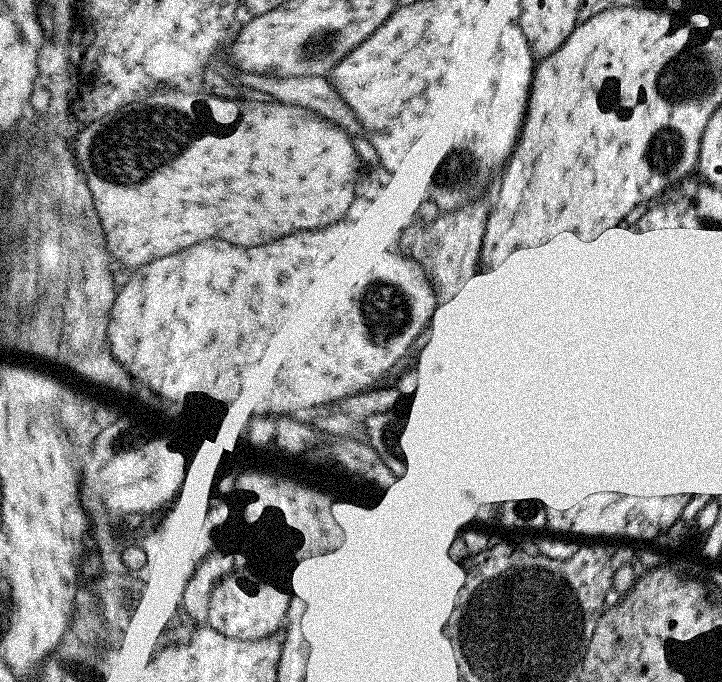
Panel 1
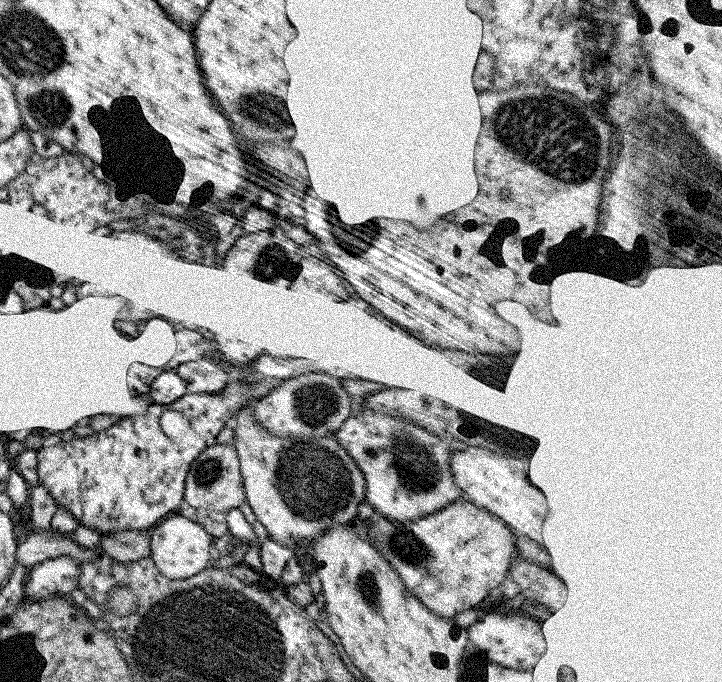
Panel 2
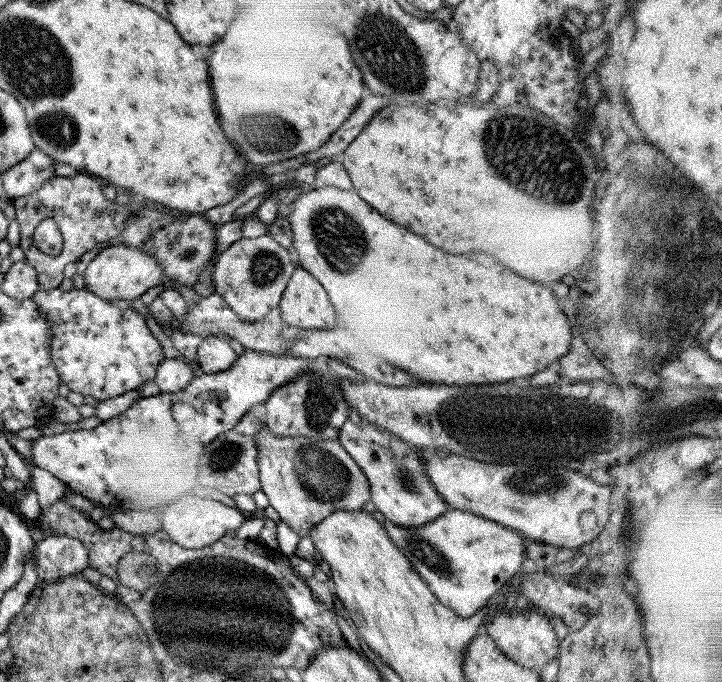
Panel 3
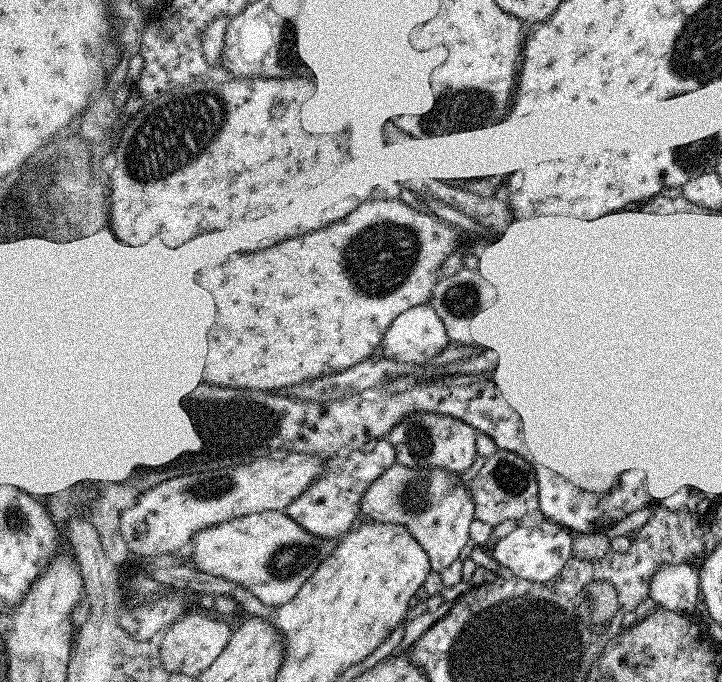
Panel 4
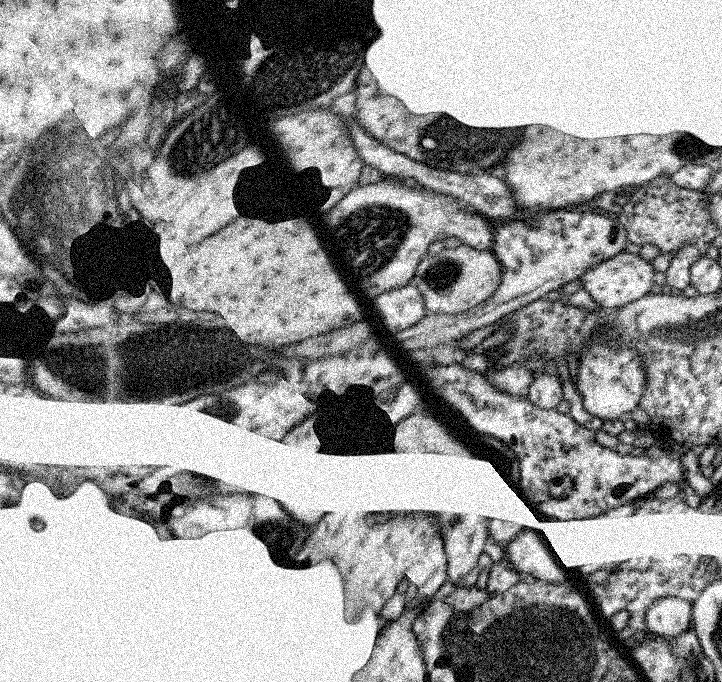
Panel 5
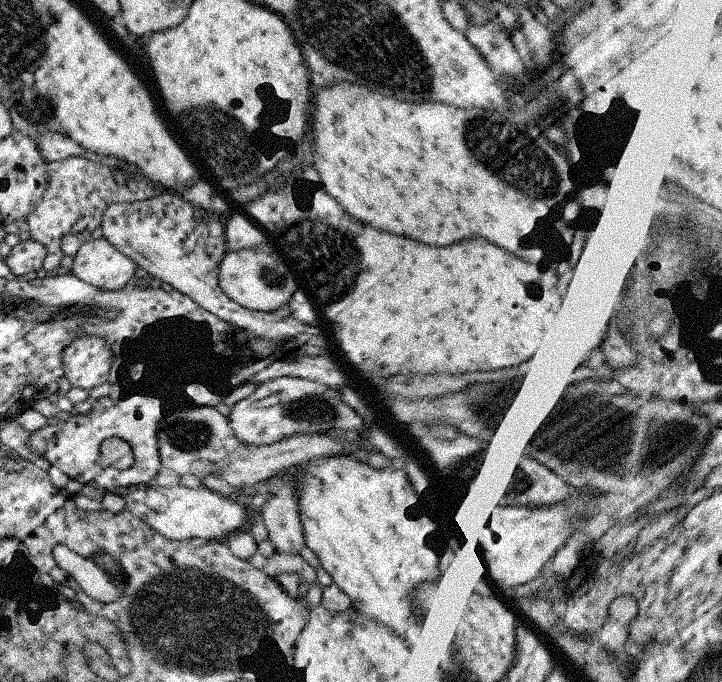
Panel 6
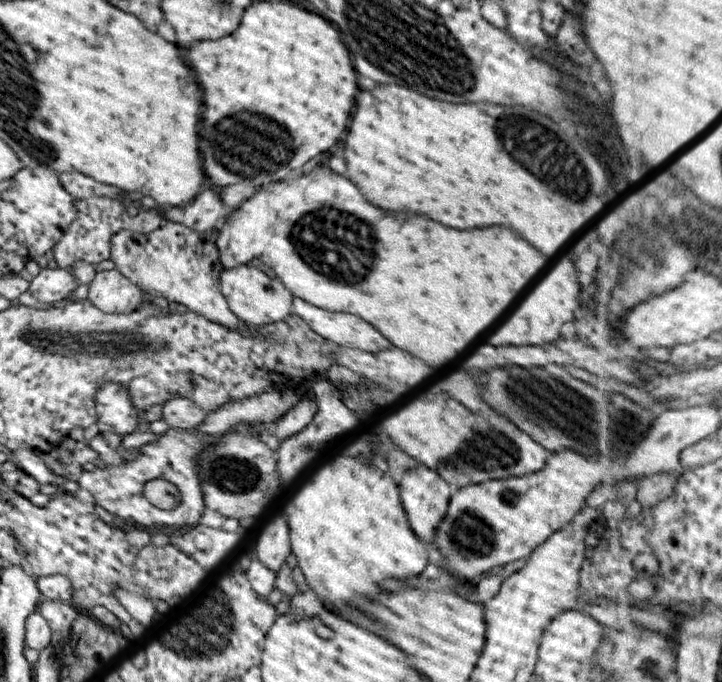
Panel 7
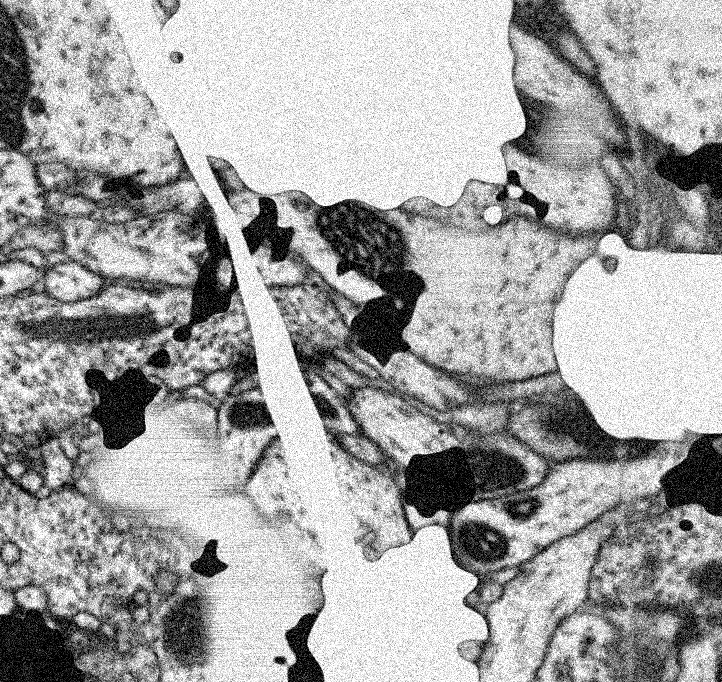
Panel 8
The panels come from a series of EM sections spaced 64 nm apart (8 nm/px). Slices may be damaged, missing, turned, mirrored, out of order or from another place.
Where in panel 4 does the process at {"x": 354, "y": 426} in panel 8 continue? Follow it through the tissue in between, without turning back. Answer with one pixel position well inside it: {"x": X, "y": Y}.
{"x": 428, "y": 441}

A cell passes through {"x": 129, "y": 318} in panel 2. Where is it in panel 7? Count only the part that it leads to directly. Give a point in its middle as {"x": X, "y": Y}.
{"x": 110, "y": 290}

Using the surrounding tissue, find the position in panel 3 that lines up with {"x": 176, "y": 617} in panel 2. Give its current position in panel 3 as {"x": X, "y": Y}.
{"x": 189, "y": 582}

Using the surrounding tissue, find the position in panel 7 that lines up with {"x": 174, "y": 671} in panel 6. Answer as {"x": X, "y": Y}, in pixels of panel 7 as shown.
{"x": 171, "y": 664}

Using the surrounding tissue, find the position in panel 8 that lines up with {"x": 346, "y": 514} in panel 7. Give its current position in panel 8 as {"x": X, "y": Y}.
{"x": 357, "y": 512}

